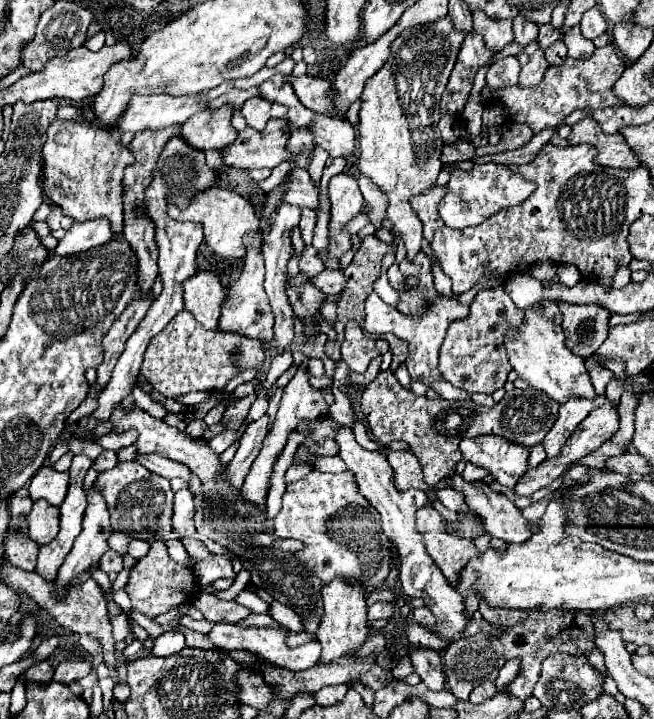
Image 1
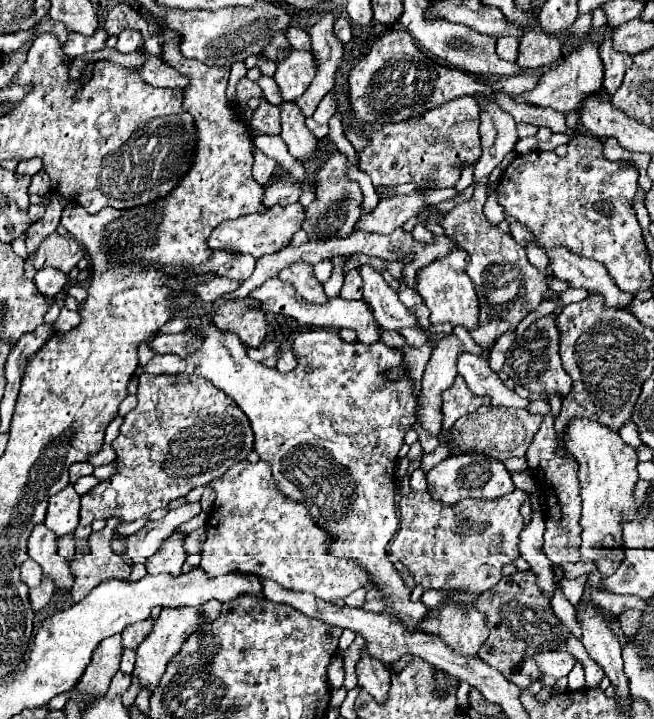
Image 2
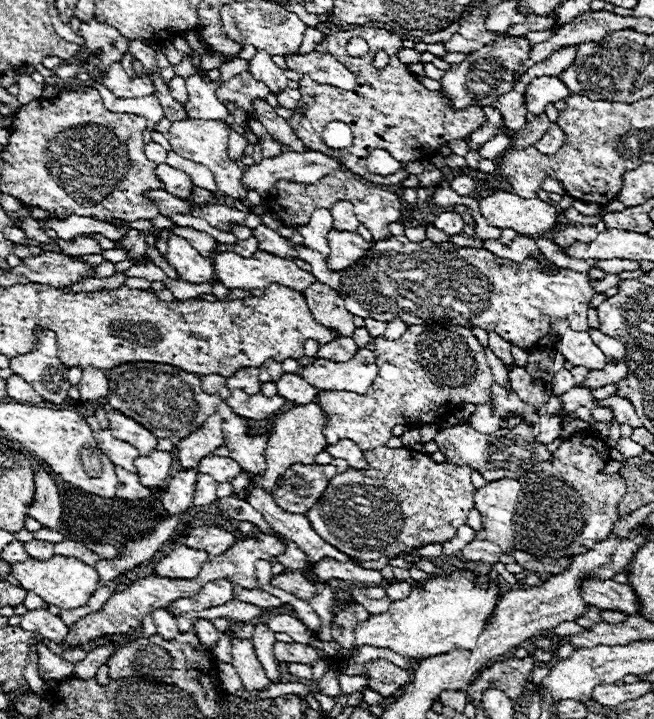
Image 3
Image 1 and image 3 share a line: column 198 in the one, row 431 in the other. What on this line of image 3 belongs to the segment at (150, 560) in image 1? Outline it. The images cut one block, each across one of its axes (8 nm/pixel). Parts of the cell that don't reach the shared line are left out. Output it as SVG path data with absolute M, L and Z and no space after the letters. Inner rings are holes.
M588 430L562 442L548 462L532 466L524 478L488 482L474 492L484 530L456 556L496 564L500 546L504 552L514 548L540 558L570 558L590 550L593 543L612 532L612 524L620 518L618 502L626 494L626 484L618 474L602 474L606 462L608 446L596 432Z

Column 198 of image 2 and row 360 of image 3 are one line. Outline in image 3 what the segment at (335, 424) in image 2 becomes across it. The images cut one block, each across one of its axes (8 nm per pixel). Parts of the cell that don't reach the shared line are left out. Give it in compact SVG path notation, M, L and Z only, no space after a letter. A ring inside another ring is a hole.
M358 350L346 362L318 358L314 364L300 368L298 374L318 390L346 390L364 394L378 374L376 356L370 350Z

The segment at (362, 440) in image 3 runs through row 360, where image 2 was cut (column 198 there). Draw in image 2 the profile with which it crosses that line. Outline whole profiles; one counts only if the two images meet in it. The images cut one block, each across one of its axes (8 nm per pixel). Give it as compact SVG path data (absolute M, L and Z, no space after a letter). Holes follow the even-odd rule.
M142 374L138 380L138 406L124 416L120 436L112 442L116 452L116 474L104 482L98 482L88 494L82 496L80 524L92 524L94 520L120 518L132 522L148 518L156 508L168 506L168 502L186 496L192 488L206 486L212 480L226 474L232 464L238 464L252 450L252 428L248 418L240 412L232 400L214 384L208 384L202 376L152 376Z

